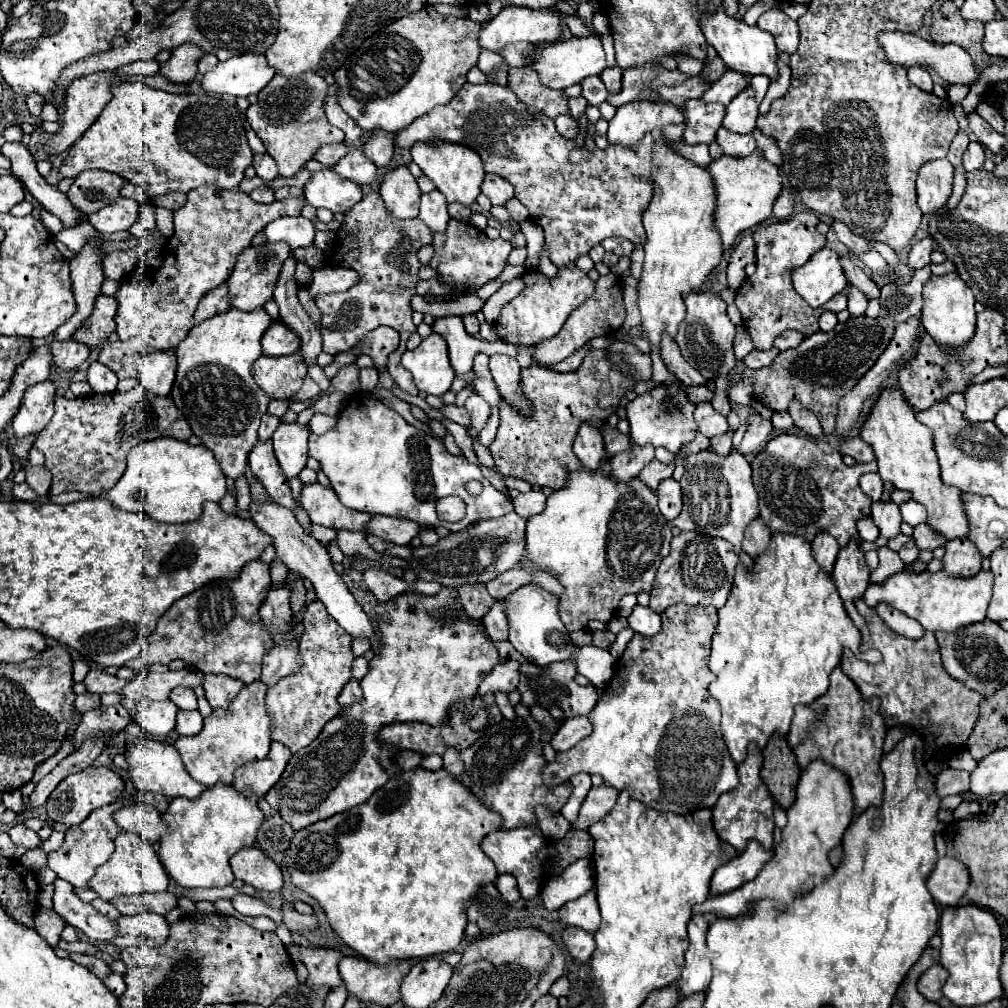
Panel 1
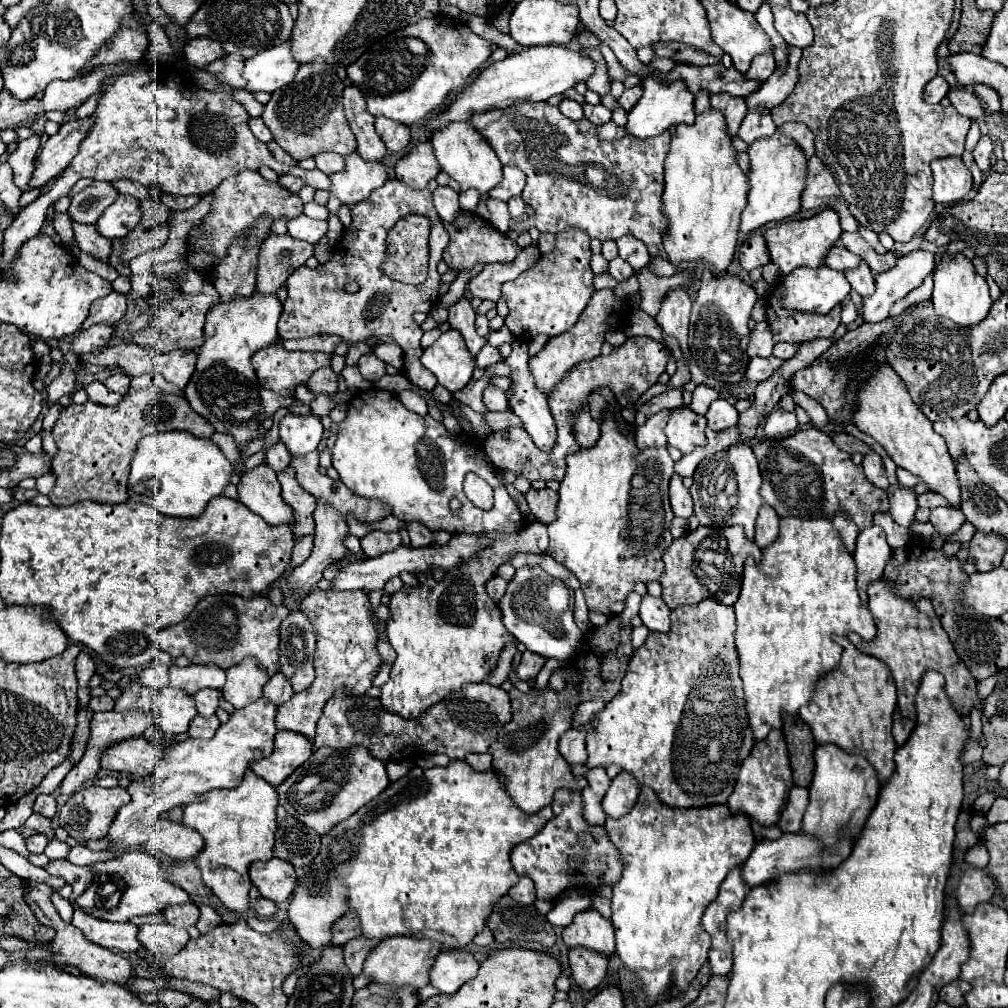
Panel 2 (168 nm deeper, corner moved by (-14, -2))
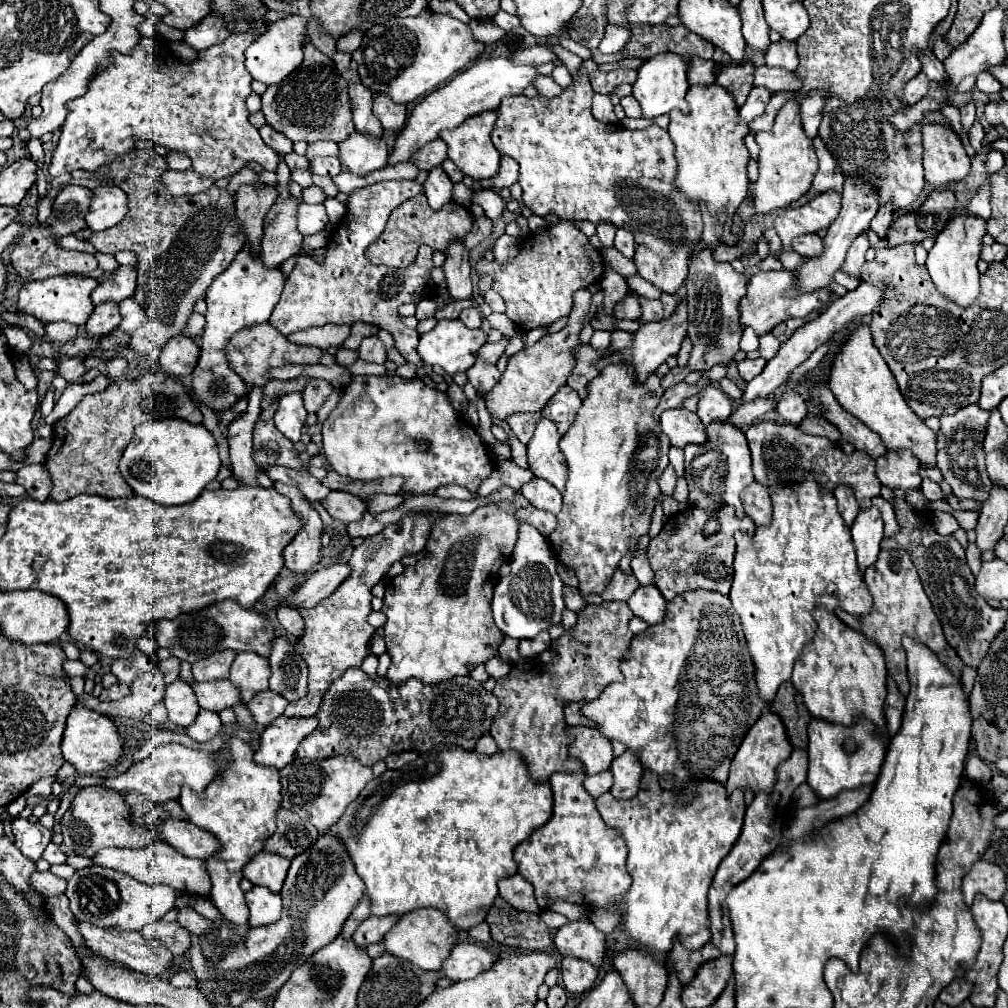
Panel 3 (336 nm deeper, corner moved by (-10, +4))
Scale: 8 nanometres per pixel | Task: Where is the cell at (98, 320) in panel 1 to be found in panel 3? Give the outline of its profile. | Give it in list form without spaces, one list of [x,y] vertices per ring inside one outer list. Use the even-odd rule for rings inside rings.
[[[120,267],[116,273],[112,273],[108,279],[104,279],[92,293],[92,303],[120,303],[122,299],[134,295],[136,291],[136,269],[132,267]]]

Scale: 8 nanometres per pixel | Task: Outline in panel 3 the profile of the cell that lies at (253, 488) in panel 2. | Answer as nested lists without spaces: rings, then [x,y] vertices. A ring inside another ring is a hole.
[[[254,387],[248,395],[246,413],[234,419],[232,425],[228,427],[232,471],[234,471],[234,477],[240,481],[240,485],[246,485],[246,487],[260,487],[258,483],[260,467],[254,463],[254,457],[252,457],[252,429],[262,411],[260,401],[262,401],[262,389]]]

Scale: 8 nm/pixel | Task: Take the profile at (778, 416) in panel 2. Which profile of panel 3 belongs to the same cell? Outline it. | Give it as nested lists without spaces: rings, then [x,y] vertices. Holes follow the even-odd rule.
[[[786,389],[784,391],[782,399],[776,405],[776,411],[780,413],[780,417],[786,423],[794,423],[794,425],[798,425],[804,419],[804,415],[808,413],[804,397],[800,393],[796,393],[794,389]]]

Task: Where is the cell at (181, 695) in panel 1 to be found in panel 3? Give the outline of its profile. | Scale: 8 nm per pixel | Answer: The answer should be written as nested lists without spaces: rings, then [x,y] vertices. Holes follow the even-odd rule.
[[[204,681],[204,683],[194,683],[192,685],[198,705],[208,711],[222,711],[228,709],[236,703],[240,703],[238,689],[230,681]]]

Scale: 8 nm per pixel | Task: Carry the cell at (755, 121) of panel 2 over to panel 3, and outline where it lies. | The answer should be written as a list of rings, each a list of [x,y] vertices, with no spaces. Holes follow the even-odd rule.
[[[754,87],[746,99],[746,103],[740,107],[740,117],[746,121],[746,123],[752,123],[756,117],[760,117],[764,113],[764,107],[770,99],[770,91],[764,89],[764,87]]]

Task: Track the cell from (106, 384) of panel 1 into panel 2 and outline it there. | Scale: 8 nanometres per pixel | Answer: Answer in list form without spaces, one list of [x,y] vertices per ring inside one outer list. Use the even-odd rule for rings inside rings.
[[[110,375],[104,385],[112,391],[112,393],[118,393],[118,395],[124,395],[128,391],[128,385],[130,385],[130,379],[126,375]]]

